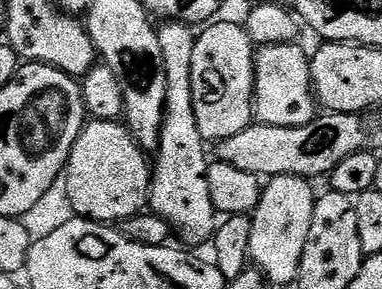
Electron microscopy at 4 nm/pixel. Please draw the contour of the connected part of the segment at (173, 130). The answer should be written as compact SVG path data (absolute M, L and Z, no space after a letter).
M177 19L159 24L157 30L166 76L166 115L156 150L158 158L152 161L148 205L169 223L173 236L179 237L183 246L202 245L205 241L207 244L214 240L220 217L208 195L208 145L202 140L200 127L196 127L196 111L192 107L192 51L196 33Z

